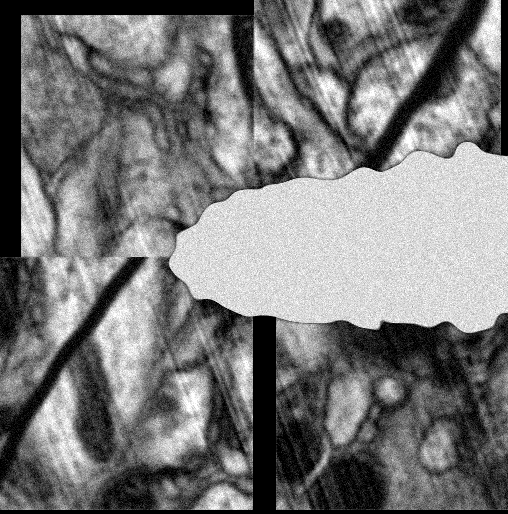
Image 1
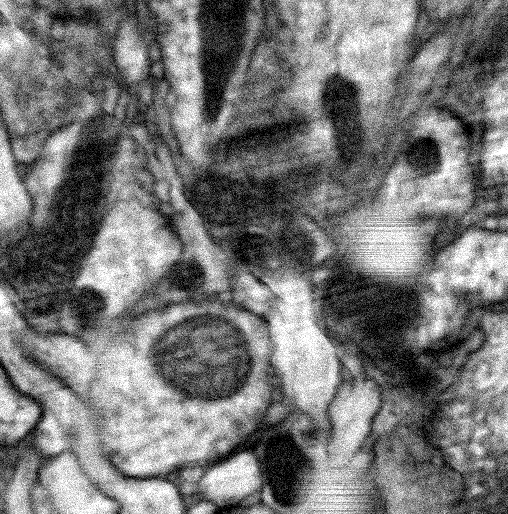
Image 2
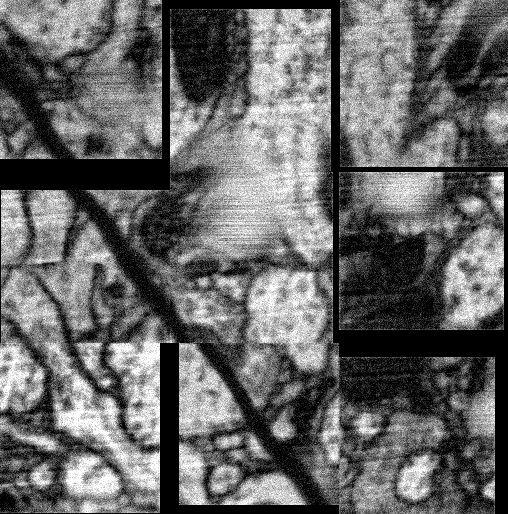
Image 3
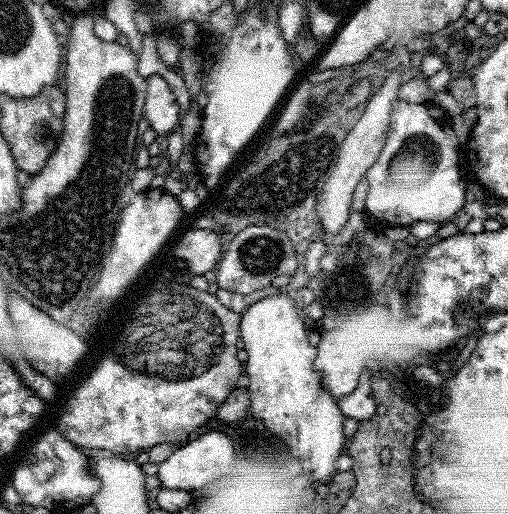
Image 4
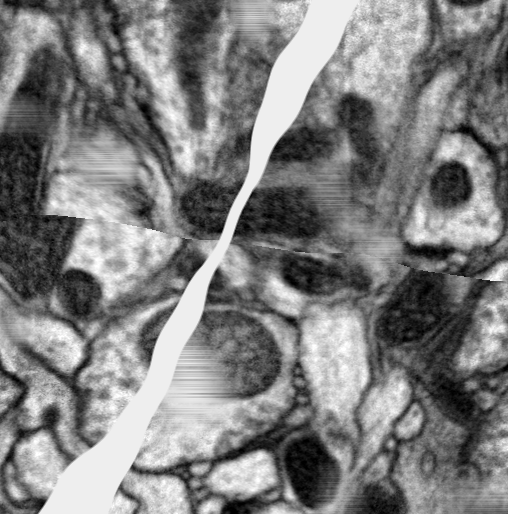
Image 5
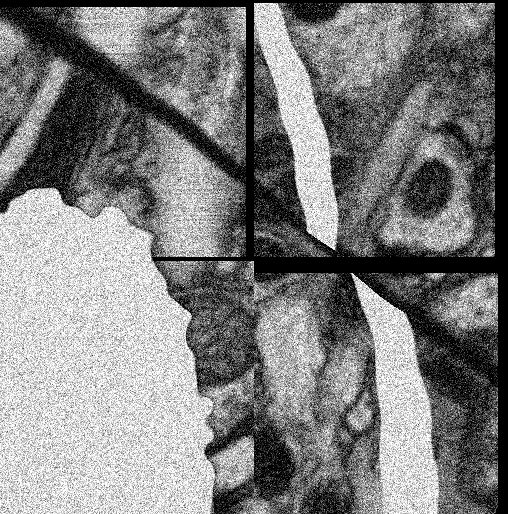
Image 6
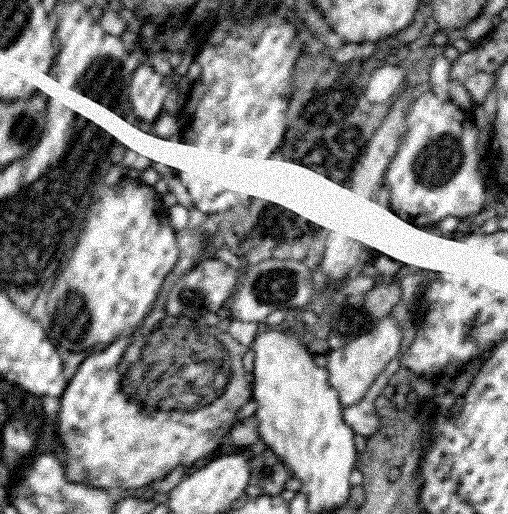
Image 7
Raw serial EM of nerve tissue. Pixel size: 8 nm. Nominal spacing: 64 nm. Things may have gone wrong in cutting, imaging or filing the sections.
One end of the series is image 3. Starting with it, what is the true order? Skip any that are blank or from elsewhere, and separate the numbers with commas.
3, 1, 2, 5, 6, 4, 7

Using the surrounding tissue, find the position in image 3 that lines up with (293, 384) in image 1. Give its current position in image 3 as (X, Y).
(295, 399)

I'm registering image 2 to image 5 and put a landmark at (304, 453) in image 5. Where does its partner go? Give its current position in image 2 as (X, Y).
(279, 452)

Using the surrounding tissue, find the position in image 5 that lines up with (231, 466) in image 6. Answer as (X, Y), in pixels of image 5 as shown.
(242, 477)

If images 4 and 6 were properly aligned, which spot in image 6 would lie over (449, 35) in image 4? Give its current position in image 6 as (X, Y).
(469, 56)

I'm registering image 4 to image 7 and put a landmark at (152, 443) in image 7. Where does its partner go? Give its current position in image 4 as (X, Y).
(138, 410)

